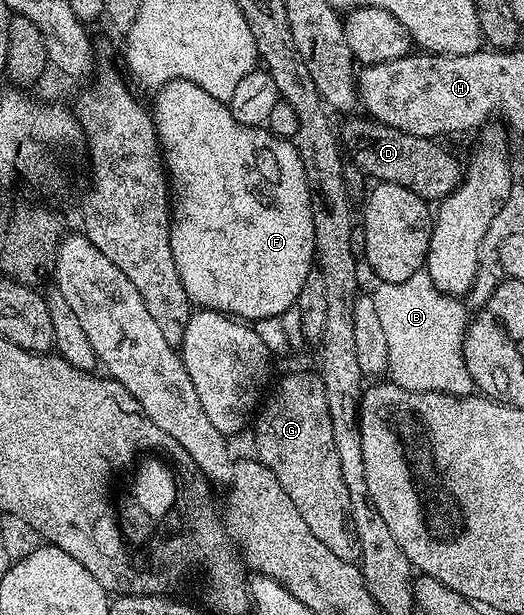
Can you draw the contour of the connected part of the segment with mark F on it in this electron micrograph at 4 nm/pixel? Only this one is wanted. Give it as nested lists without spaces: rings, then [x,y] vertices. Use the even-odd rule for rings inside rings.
[[[169,81],[168,84],[161,86],[155,93],[158,94],[154,97],[154,109],[152,108],[154,130],[158,133],[158,144],[162,150],[165,168],[168,170],[168,193],[172,198],[170,201],[170,242],[172,243],[172,259],[176,259],[176,271],[180,275],[180,283],[184,283],[184,291],[190,296],[191,302],[193,302],[195,306],[203,309],[215,309],[218,313],[226,314],[227,317],[241,319],[247,323],[268,319],[269,317],[281,318],[289,309],[293,310],[295,306],[297,306],[300,287],[304,287],[304,279],[308,279],[310,270],[315,268],[316,265],[316,258],[314,256],[314,220],[312,219],[310,188],[308,187],[308,179],[304,175],[304,163],[300,159],[298,148],[294,145],[293,140],[277,137],[276,134],[270,132],[269,128],[259,127],[257,125],[238,125],[236,119],[230,113],[230,106],[227,102],[212,99],[212,95],[208,95],[206,91],[200,87],[196,87],[191,81]]]

